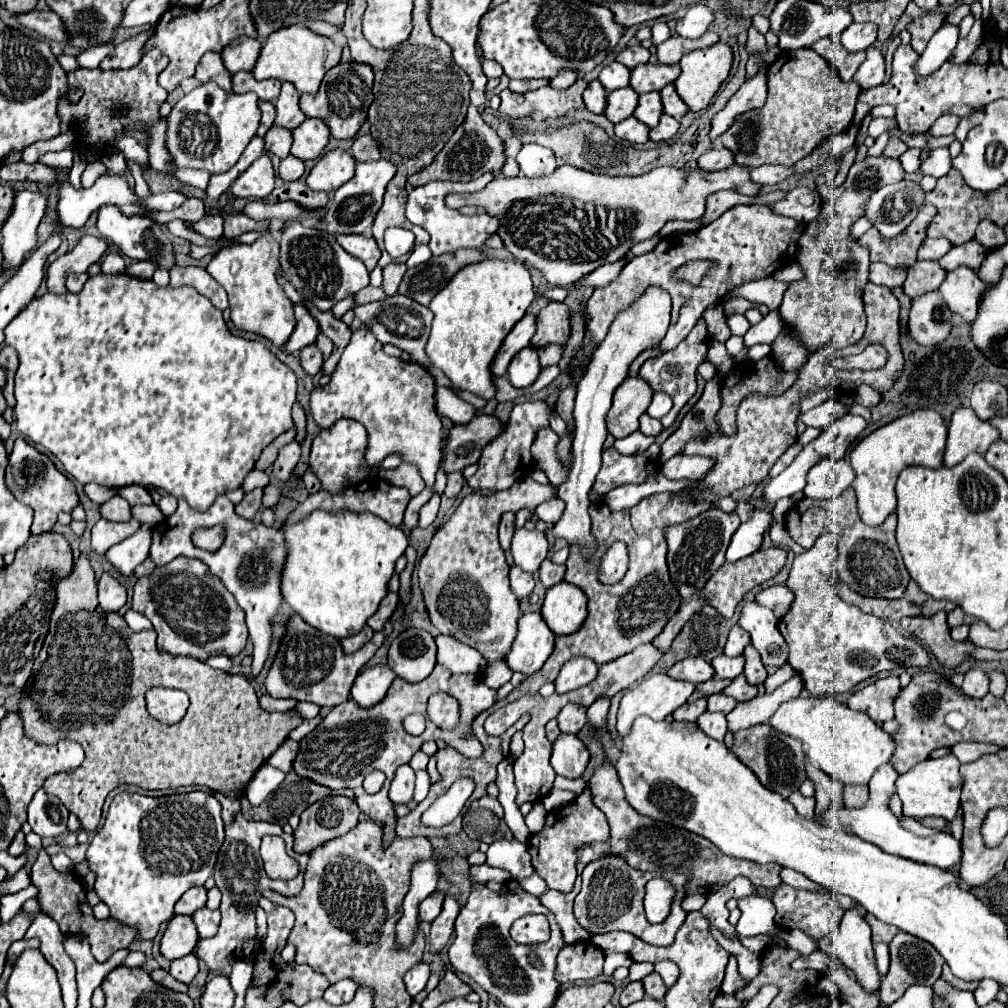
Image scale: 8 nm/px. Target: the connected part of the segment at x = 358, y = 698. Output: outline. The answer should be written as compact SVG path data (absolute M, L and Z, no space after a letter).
M386 664L362 670L352 684L352 690L350 690L352 700L360 708L374 708L376 704L380 704L384 700L394 678L396 678L396 674Z

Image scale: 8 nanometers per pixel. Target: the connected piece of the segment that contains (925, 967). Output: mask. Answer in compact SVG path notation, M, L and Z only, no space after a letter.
M898 932L890 942L890 956L892 956L890 970L888 970L888 974L886 974L886 978L882 980L882 986L880 986L880 996L882 996L882 1002L886 1006L896 1002L898 998L902 998L908 986L912 986L912 984L932 986L940 978L944 958L936 952L936 948L932 944L920 940L920 938L912 936L912 934Z

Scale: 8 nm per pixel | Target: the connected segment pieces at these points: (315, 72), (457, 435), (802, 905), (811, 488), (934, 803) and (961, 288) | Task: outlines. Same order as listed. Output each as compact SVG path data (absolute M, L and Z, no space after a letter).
M306 26L280 28L264 40L264 46L260 50L260 58L254 66L254 78L256 80L266 80L266 78L288 80L298 88L298 92L316 94L324 74L340 62L340 54L342 54L342 46L334 44L326 36L312 32Z
M476 416L476 420L468 424L458 424L450 430L450 438L446 442L446 472L464 470L470 464L480 460L480 452L488 446L496 436L504 432L504 424L498 416Z
M780 884L780 888L776 888L772 902L776 906L776 918L774 918L776 924L782 924L784 928L800 928L812 938L820 938L834 932L844 916L844 910L838 906L838 902L830 894L798 890L788 884Z
M820 460L806 476L804 494L812 500L838 498L854 480L854 470L848 460Z
M948 754L944 758L928 758L920 764L916 764L912 770L902 774L896 780L896 792L904 804L904 814L914 818L926 818L926 816L942 816L948 822L958 814L960 808L960 790L962 790L962 778L960 778L960 762Z
M966 266L950 270L940 286L940 294L946 306L952 312L960 314L966 322L972 322L976 318L976 304L984 290L988 290L988 284L984 284L976 276L976 272Z

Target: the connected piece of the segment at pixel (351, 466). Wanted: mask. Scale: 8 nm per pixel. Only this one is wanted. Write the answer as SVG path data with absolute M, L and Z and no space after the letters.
M352 418L336 420L330 428L322 428L320 434L314 438L310 450L310 470L318 476L326 492L340 494L372 474L372 466L366 462L366 448L368 448L368 432L360 422Z

